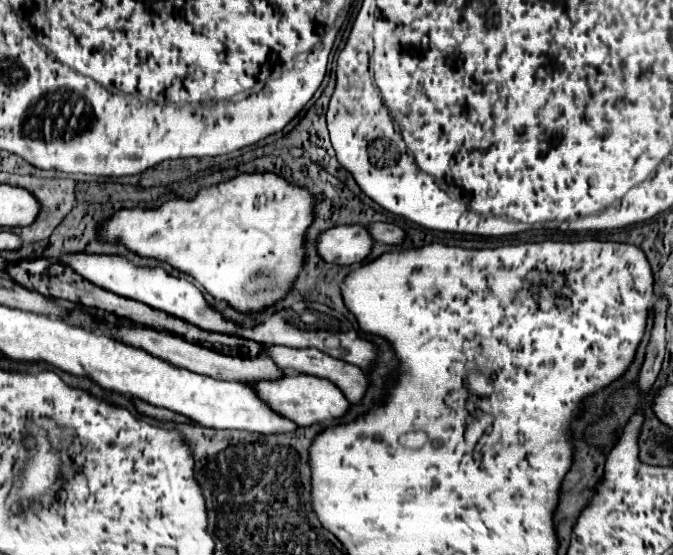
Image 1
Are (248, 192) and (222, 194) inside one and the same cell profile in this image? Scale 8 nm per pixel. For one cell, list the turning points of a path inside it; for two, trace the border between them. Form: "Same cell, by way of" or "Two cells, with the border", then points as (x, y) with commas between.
Same cell, by way of (235, 191)

